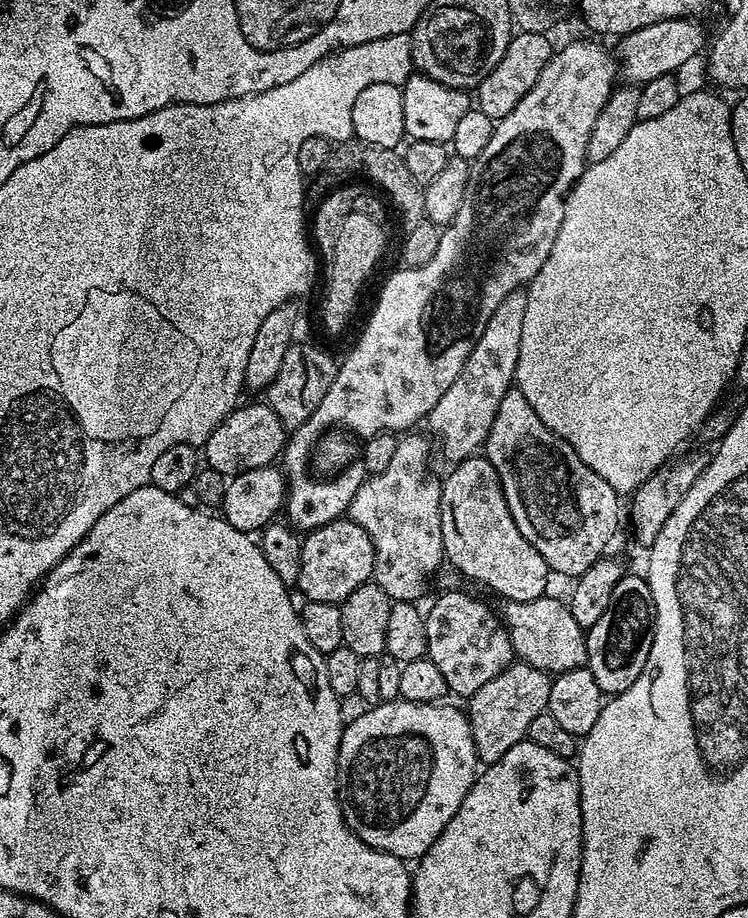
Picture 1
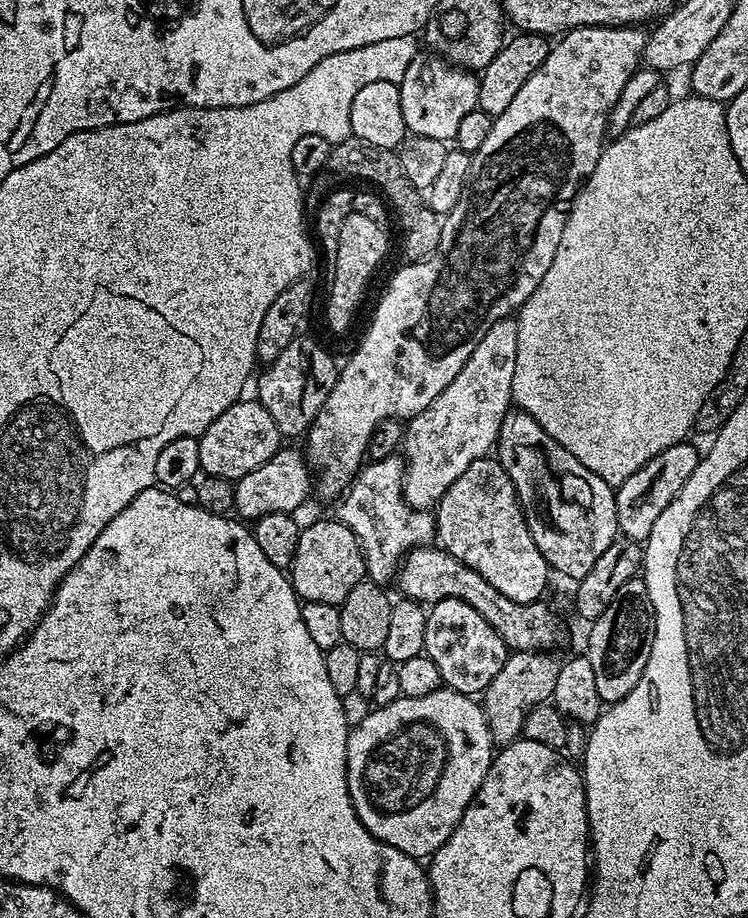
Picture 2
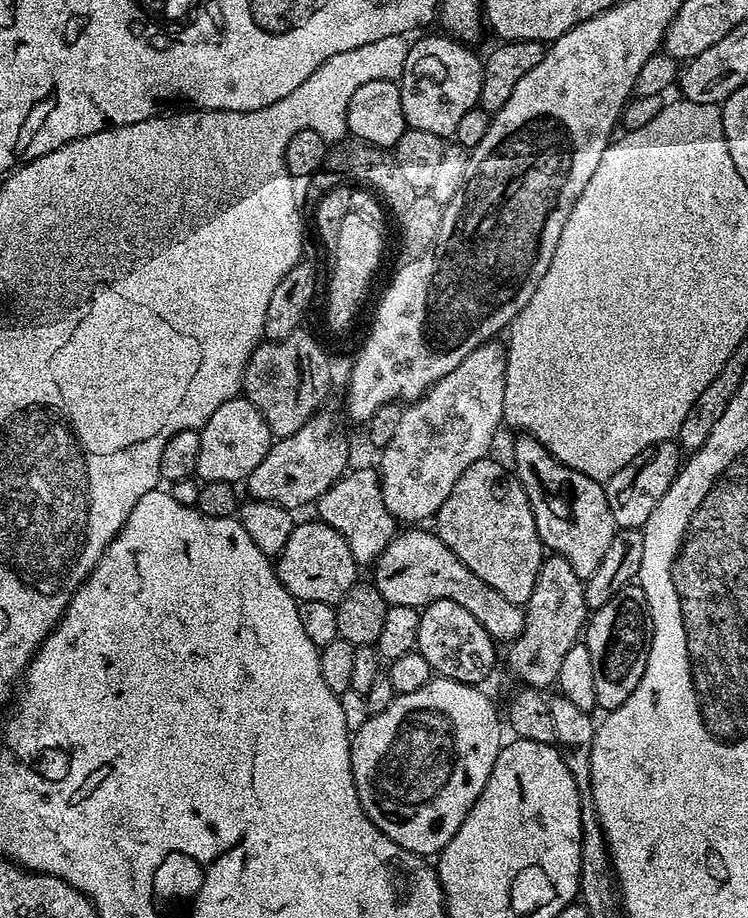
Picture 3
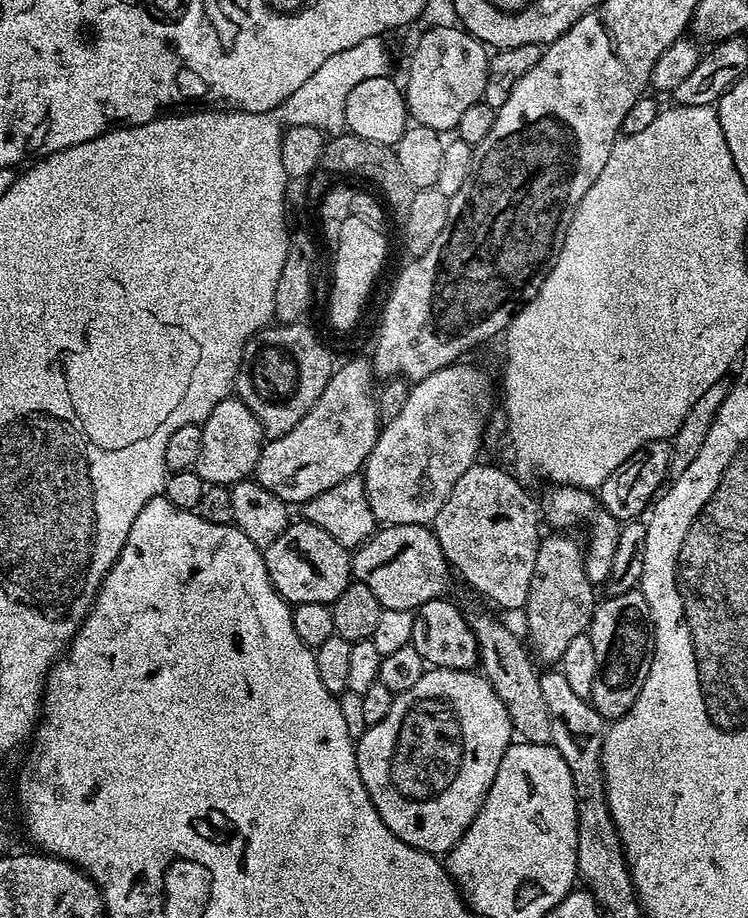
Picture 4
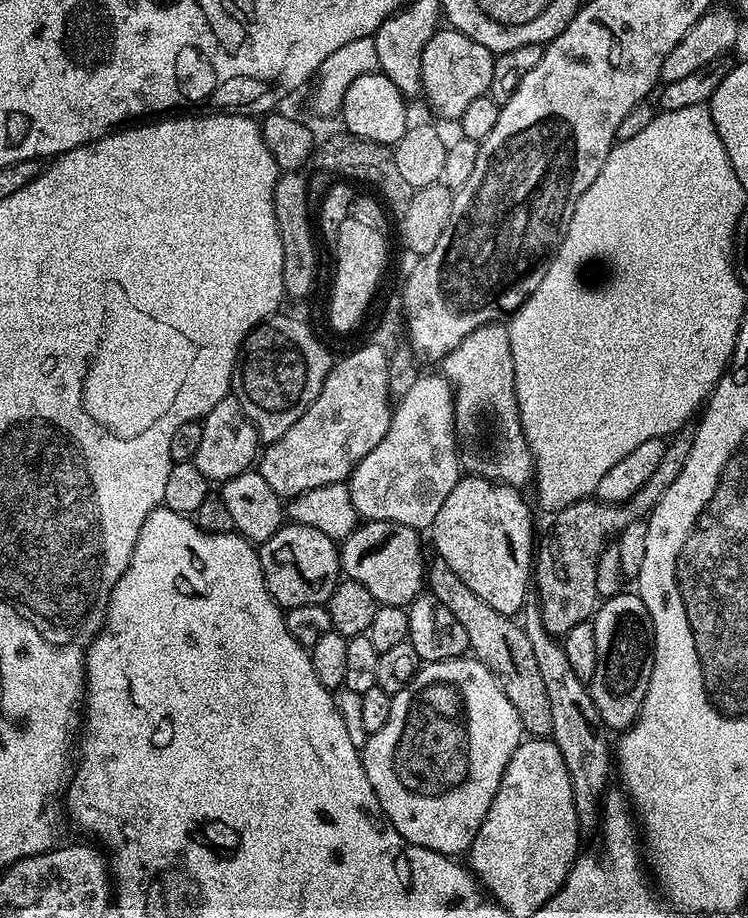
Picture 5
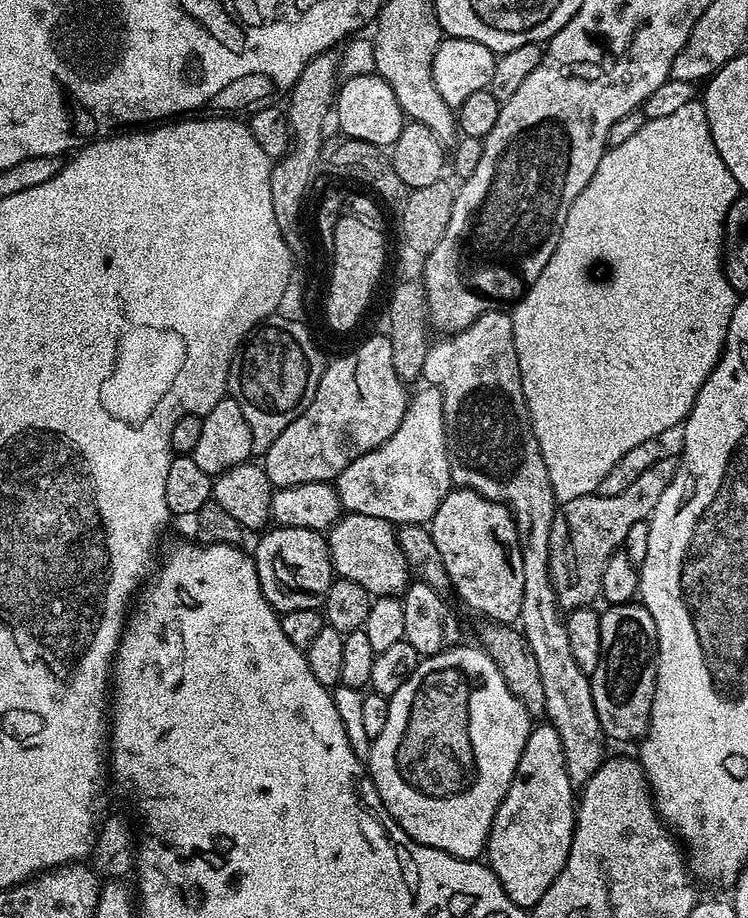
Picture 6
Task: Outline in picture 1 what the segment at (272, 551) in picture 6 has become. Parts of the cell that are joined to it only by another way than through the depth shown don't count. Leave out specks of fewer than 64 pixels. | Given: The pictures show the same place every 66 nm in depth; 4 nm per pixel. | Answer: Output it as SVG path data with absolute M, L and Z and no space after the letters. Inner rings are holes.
M341 518L321 528L313 528L303 537L302 570L298 570L295 587L300 588L305 601L330 602L340 604L358 586L369 583L373 579L374 542L370 542L370 534L358 526L358 522Z

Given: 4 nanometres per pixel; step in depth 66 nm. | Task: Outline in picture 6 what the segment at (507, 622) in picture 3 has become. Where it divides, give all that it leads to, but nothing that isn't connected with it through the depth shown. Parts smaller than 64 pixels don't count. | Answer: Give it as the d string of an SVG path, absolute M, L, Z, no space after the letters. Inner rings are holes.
M344 512L326 533L333 573L339 579L358 582L373 598L403 593L410 583L408 559L400 545L397 529L386 518Z

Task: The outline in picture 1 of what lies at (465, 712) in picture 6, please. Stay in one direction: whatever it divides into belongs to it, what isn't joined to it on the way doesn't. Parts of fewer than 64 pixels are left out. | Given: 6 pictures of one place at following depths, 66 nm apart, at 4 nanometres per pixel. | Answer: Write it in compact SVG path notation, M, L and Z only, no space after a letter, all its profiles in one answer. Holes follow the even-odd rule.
M402 699L381 702L369 707L362 718L344 725L338 750L340 805L346 826L366 846L394 854L405 862L419 861L434 846L438 834L446 830L446 822L458 814L462 798L477 778L478 761L467 715L448 703L419 704Z

